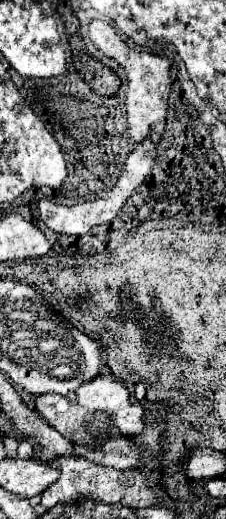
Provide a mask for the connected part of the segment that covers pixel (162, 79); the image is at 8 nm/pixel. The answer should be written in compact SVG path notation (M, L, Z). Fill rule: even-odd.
M92 20L90 22L90 40L110 58L114 58L128 74L128 92L126 92L126 110L128 110L128 134L134 142L142 142L152 138L154 142L160 140L166 114L168 114L168 96L170 96L170 60L166 56L138 52L130 48L116 28L106 20Z

